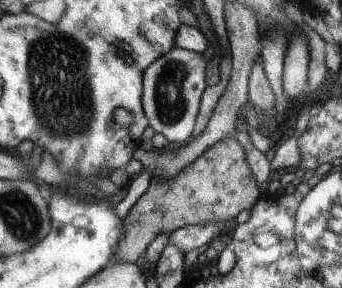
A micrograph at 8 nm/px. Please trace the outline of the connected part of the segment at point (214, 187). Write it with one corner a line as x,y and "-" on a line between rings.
226,137
211,146
204,154
201,154
192,164
181,170
175,177
166,179
154,179
149,183
147,191
138,198
137,202
128,211
124,220
125,236
121,240
120,251
113,259
114,262
136,263
141,262
146,254
149,244
158,234
168,234
176,229
190,225
205,225
208,223
220,223
228,221
242,211
251,210
254,202
260,199
258,182
254,180
250,166
246,162
246,152
234,139

